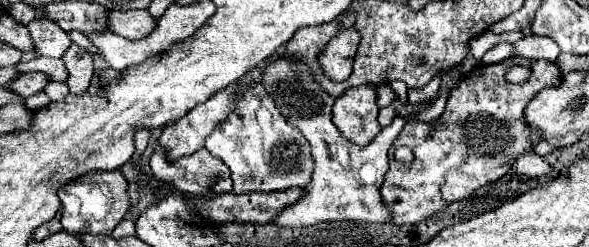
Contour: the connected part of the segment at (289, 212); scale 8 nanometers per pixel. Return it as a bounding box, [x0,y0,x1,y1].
[261,56,407,228]

